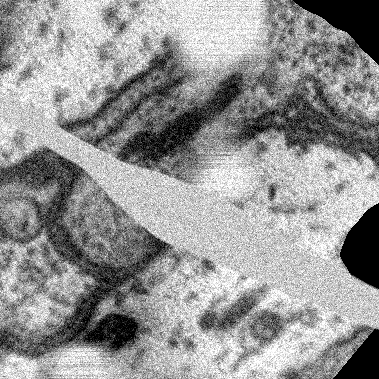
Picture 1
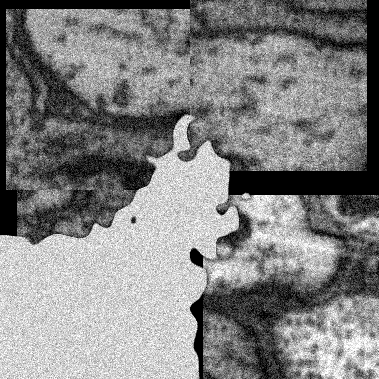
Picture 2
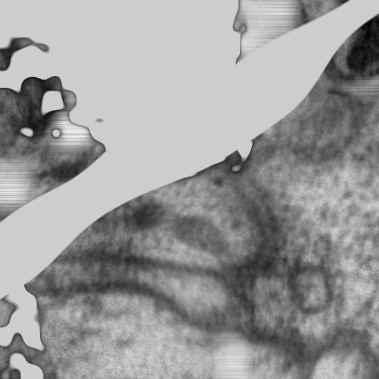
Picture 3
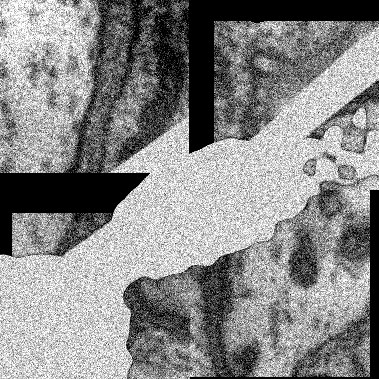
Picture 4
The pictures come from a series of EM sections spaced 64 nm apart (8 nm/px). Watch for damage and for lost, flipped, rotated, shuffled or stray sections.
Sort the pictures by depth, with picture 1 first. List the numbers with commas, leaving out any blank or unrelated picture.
1, 4, 2, 3

